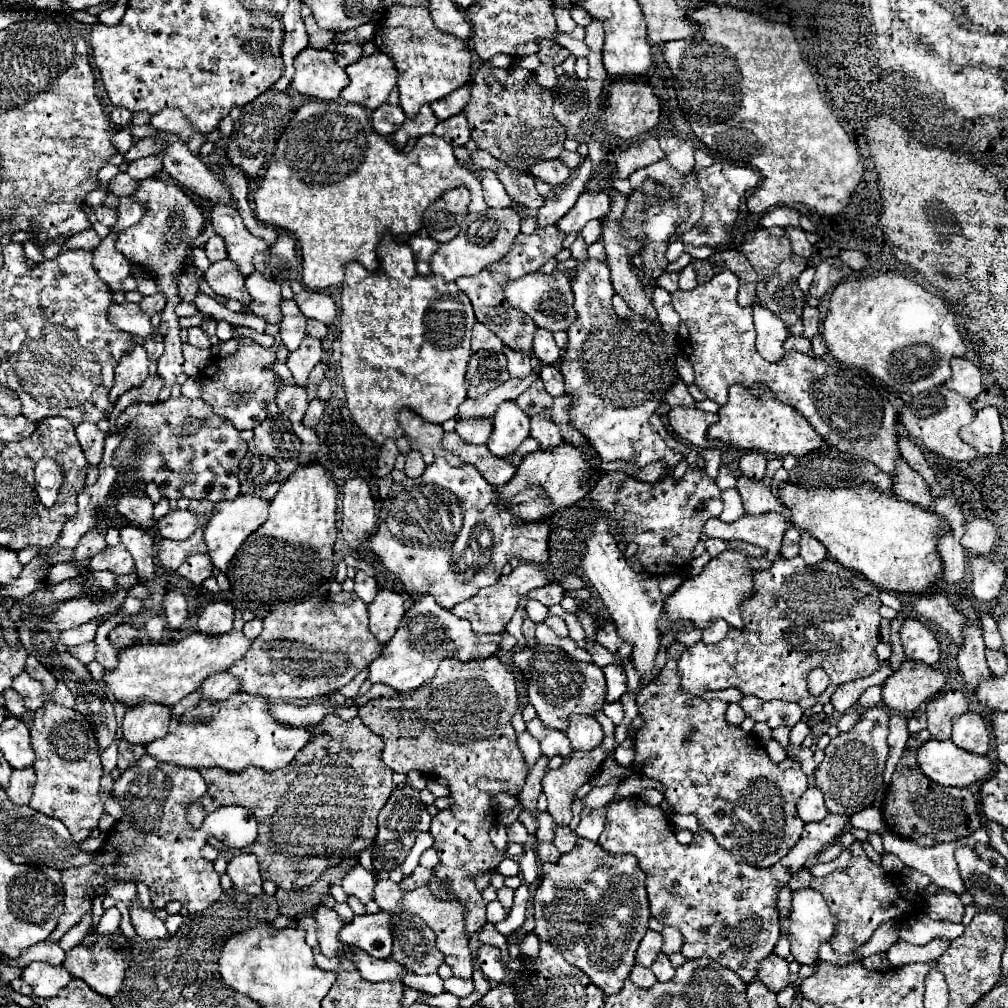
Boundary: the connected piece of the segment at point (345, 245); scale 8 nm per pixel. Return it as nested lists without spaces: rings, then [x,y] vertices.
[[[306,102],[300,106],[288,128],[280,136],[274,160],[254,194],[254,210],[266,226],[282,228],[294,234],[300,244],[304,270],[302,282],[310,290],[326,290],[344,280],[344,264],[360,262],[366,270],[378,270],[376,246],[384,232],[392,236],[416,234],[422,228],[424,210],[446,190],[466,186],[472,194],[470,212],[484,212],[488,206],[482,198],[480,180],[466,168],[458,166],[452,146],[434,134],[422,136],[420,144],[404,154],[396,150],[388,138],[372,130],[372,122],[364,108],[338,102]]]

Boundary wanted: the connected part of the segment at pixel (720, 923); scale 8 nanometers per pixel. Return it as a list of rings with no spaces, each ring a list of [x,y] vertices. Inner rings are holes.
[[[614,798],[606,806],[604,830],[598,844],[608,854],[634,854],[646,874],[650,912],[664,926],[678,928],[684,944],[680,952],[692,960],[708,956],[720,966],[736,972],[746,984],[756,978],[758,966],[768,958],[780,938],[776,900],[782,886],[800,868],[810,868],[818,852],[832,844],[846,828],[848,818],[828,814],[820,822],[804,826],[798,844],[772,868],[754,868],[730,854],[708,830],[698,830],[688,846],[678,844],[674,828],[660,806],[648,806],[642,798]]]

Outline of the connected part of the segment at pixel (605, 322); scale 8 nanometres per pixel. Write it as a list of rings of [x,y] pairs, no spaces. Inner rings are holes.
[[[586,258],[578,260],[578,266],[574,268],[572,278],[572,290],[574,290],[574,308],[576,308],[576,322],[568,328],[568,348],[564,350],[564,360],[560,366],[560,372],[566,382],[566,392],[572,396],[570,406],[570,424],[580,430],[592,448],[598,452],[602,462],[608,460],[626,460],[634,462],[636,466],[646,466],[656,460],[666,462],[666,442],[650,428],[650,416],[656,412],[656,408],[662,404],[666,388],[674,384],[676,380],[676,366],[670,360],[676,356],[676,342],[666,336],[664,332],[658,334],[650,320],[644,316],[630,316],[628,320],[620,320],[614,314],[612,308],[612,296],[614,288],[608,276],[608,266],[602,260]]]

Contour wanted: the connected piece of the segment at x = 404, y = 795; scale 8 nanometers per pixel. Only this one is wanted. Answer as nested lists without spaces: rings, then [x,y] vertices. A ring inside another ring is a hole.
[[[410,784],[396,788],[392,792],[392,796],[388,798],[388,804],[380,810],[378,816],[378,836],[374,840],[374,848],[372,848],[372,866],[378,872],[392,872],[396,870],[406,856],[410,854],[416,836],[420,832],[426,832],[430,828],[430,814],[424,806],[424,802],[420,802],[420,792],[414,790]]]

